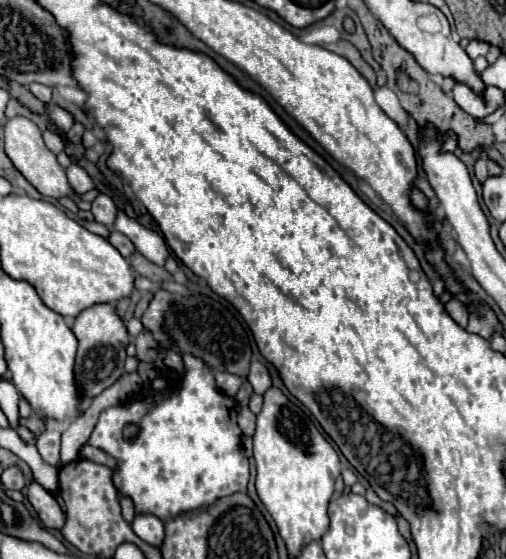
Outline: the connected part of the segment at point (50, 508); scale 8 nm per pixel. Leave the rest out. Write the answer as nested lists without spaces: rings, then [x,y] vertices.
[[[34,478],[28,486],[28,500],[34,506],[34,510],[38,512],[40,520],[46,528],[62,528],[64,526],[66,516],[58,504],[58,500],[42,484],[38,484]]]

